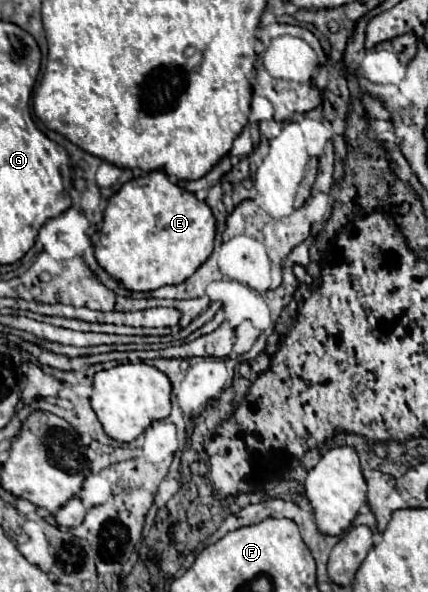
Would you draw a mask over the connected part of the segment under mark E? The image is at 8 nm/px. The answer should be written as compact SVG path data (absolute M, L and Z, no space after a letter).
M152 171L124 183L108 199L100 239L94 243L94 257L100 267L120 283L120 287L128 291L154 291L164 285L186 281L210 257L214 249L214 233L216 221L210 207L204 201L198 201L192 193L170 183L166 173Z

